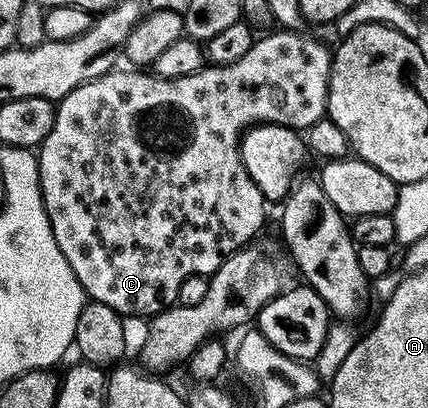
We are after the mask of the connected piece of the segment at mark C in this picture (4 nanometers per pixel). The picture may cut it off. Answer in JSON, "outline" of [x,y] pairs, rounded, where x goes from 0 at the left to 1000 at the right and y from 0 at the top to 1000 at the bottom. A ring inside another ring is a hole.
{"outline":[[[269,169],[257,181],[178,218],[164,235],[133,255],[129,314],[121,316],[119,331],[110,336],[93,370],[98,490],[107,495],[107,520],[126,564],[131,600],[140,600],[140,620],[150,620],[159,650],[168,650],[168,669],[178,669],[192,713],[199,721],[210,721],[208,730],[217,740],[241,743],[271,757],[271,767],[280,775],[343,772],[343,777],[357,777],[376,772],[381,762],[400,760],[416,743],[421,708],[430,699],[430,689],[460,674],[500,676],[549,620],[565,613],[568,605],[586,603],[600,588],[593,583],[610,571],[612,554],[621,547],[626,490],[617,483],[617,473],[607,473],[598,444],[589,444],[565,392],[565,336],[586,314],[579,297],[589,297],[589,282],[584,282],[584,267],[575,267],[584,257],[565,257],[556,228],[551,223],[542,228],[542,218],[528,208],[516,184],[500,179],[495,184],[491,172],[474,169],[428,194],[374,194],[357,179],[334,179],[322,169],[294,172],[304,174]],[[374,257],[421,262],[425,272],[435,272],[439,287],[425,287],[430,311],[407,316],[407,326],[393,336],[393,341],[402,341],[397,365],[369,360],[369,355],[388,355],[388,346],[374,346],[374,341],[388,341],[388,331],[369,336],[371,326],[355,326],[360,341],[355,341],[355,350],[346,350],[346,370],[341,370],[336,365],[341,355],[322,350],[322,321],[318,321],[313,297],[318,297],[322,277],[332,277],[350,262],[374,262]]]}

